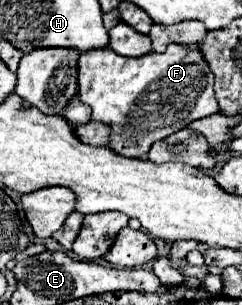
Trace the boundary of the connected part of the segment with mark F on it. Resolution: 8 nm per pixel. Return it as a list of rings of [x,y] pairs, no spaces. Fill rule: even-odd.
[[[168,45],[164,53],[146,53],[144,57],[122,57],[110,47],[92,49],[92,53],[82,53],[78,63],[78,95],[80,101],[90,105],[92,119],[108,123],[112,127],[110,149],[124,155],[142,159],[152,143],[184,129],[188,123],[218,113],[214,97],[214,77],[204,63],[204,55],[198,45]]]

